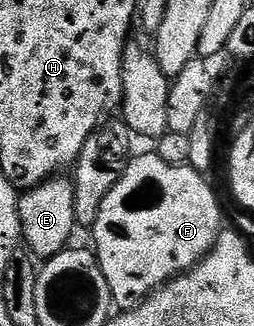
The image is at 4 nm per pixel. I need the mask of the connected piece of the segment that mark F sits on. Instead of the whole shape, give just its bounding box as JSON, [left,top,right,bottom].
[92,153,224,309]

